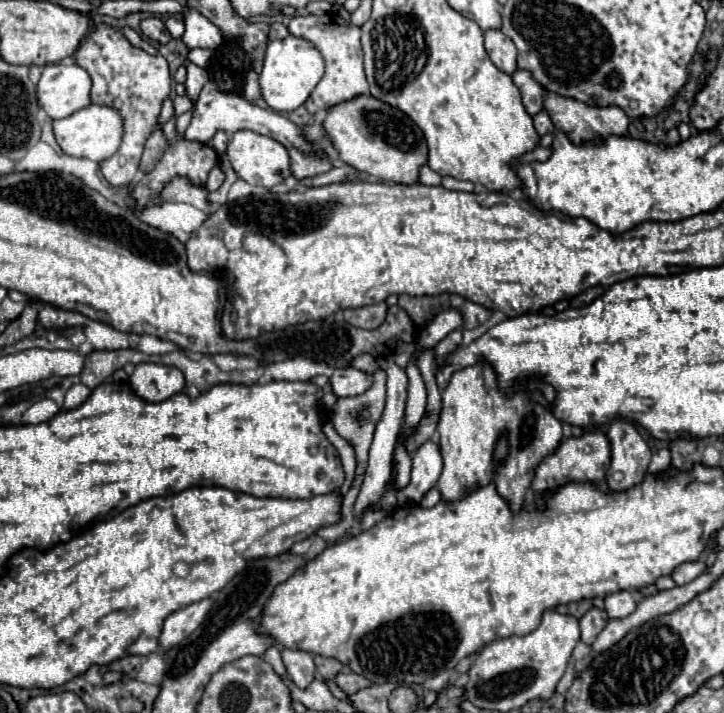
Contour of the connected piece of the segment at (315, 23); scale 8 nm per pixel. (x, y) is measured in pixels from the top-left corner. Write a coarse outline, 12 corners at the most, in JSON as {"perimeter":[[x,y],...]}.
{"perimeter":[[336,14],[294,16],[326,72],[306,110],[318,114],[368,94],[360,28]]}

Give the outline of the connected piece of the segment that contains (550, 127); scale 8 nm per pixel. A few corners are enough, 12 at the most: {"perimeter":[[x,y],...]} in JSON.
{"perimeter":[[542,110],[534,118],[534,128],[540,136],[554,132],[554,124]]}

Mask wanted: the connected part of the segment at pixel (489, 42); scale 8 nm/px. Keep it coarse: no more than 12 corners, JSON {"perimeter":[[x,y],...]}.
{"perimeter":[[486,30],[486,52],[506,74],[516,70],[516,46],[500,30]]}

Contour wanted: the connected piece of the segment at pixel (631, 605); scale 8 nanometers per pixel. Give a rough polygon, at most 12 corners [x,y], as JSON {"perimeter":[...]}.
{"perimeter":[[616,592],[604,598],[610,620],[626,618],[636,608],[630,592]]}

